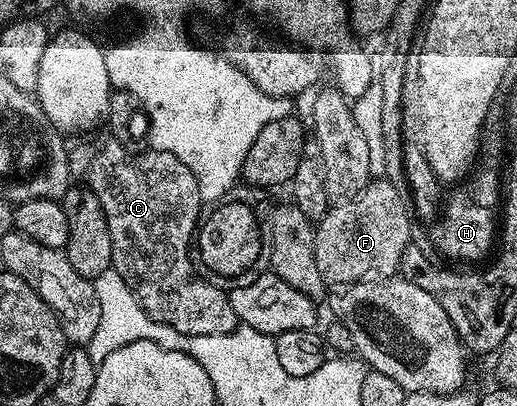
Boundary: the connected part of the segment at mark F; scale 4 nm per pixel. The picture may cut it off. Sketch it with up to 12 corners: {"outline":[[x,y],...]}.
{"outline":[[385,179],[331,204],[315,257],[334,287],[384,281],[412,209]]}

